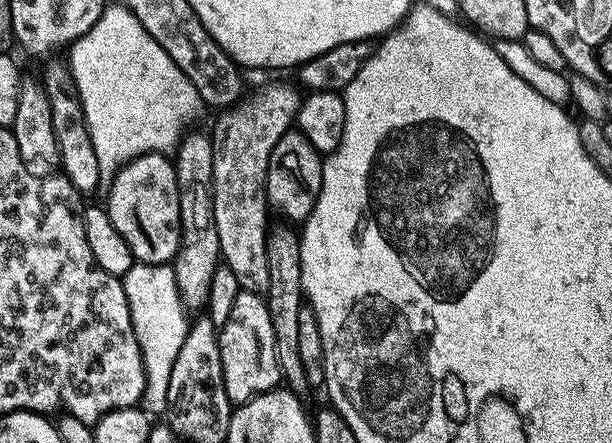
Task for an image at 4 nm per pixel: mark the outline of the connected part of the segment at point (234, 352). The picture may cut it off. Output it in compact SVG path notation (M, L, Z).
M238 291L232 314L218 333L220 362L224 366L224 390L231 405L248 402L262 392L279 387L282 371L276 358L276 334L272 334L272 314L268 314L265 295Z

